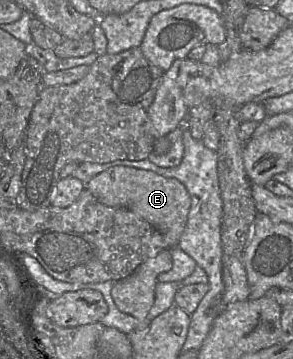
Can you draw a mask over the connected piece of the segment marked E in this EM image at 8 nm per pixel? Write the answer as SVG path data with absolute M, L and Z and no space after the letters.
M115 166L93 177L86 188L103 205L132 211L161 233L169 248L176 247L186 226L191 198L177 179L128 166Z

